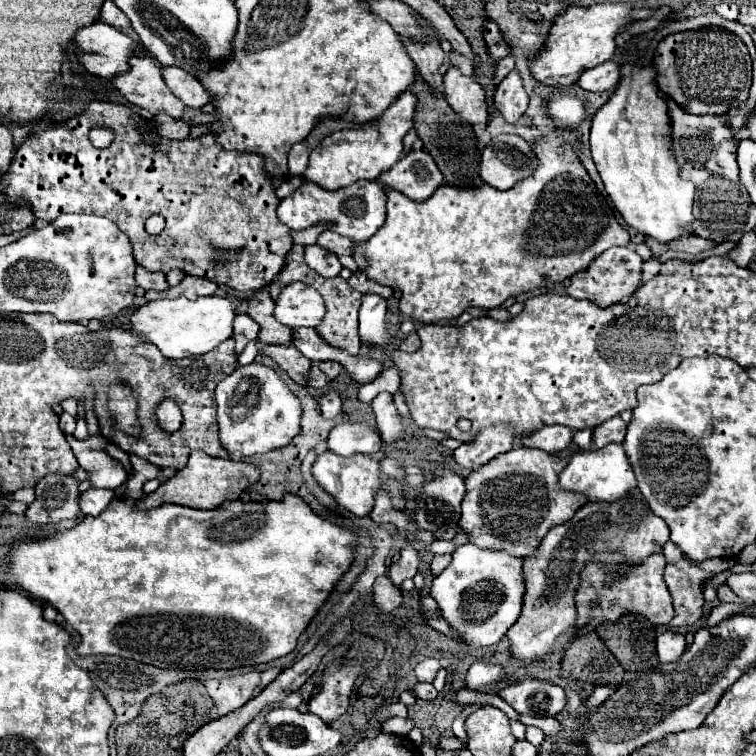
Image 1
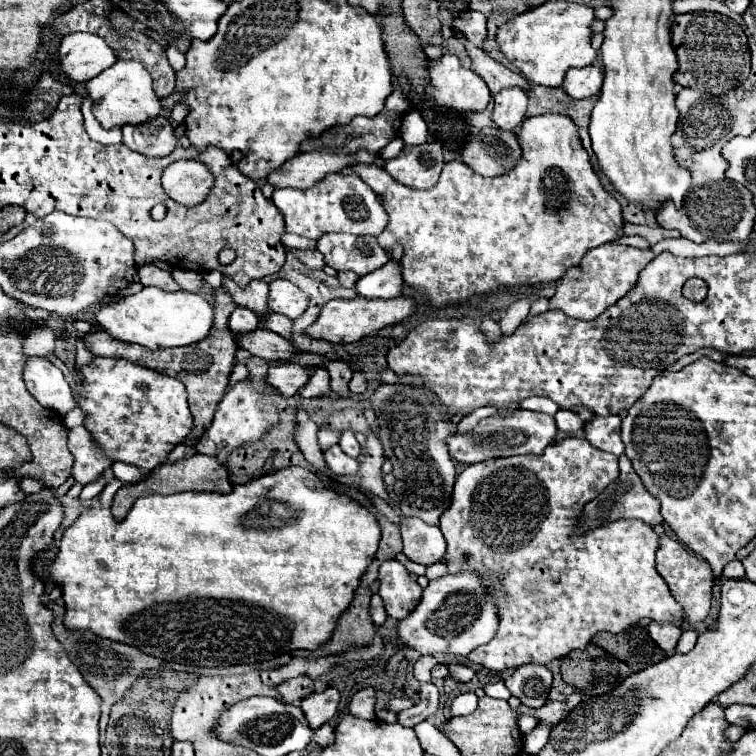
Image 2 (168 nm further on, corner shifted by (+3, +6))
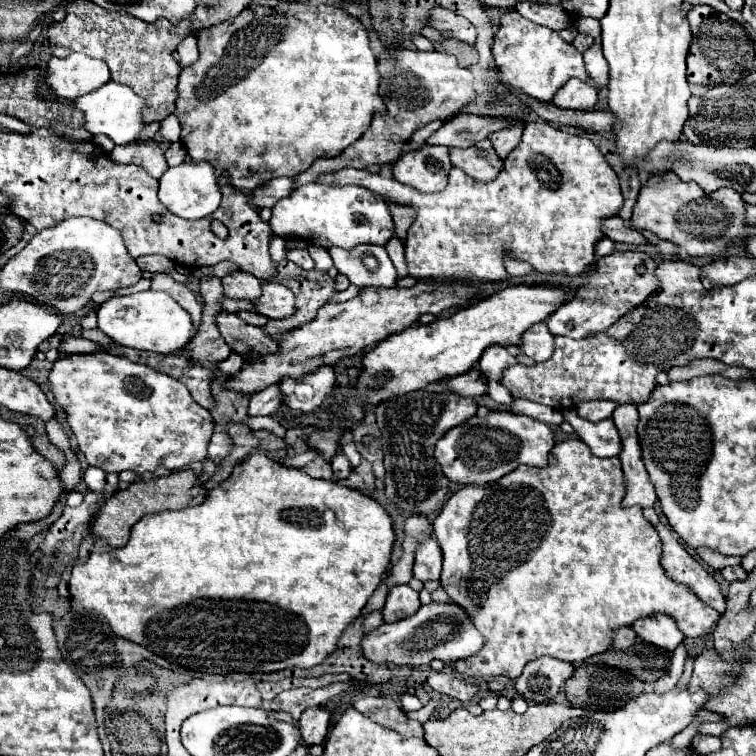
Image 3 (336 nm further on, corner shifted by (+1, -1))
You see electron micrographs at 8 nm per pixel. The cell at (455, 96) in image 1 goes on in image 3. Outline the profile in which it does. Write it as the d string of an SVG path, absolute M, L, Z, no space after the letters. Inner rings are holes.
M401 48L397 56L379 58L381 74L381 94L389 96L389 116L377 116L372 120L369 130L351 146L347 146L339 156L317 158L309 170L297 176L297 186L315 182L317 176L325 172L337 172L341 168L367 168L371 164L395 162L401 156L403 144L409 142L411 134L433 122L433 120L451 120L459 114L461 108L475 102L477 92L473 88L473 74L467 68L461 68L457 60L441 52L417 52Z

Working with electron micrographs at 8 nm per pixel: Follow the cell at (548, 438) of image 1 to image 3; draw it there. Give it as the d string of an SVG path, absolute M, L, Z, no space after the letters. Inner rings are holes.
M495 410L485 418L473 416L449 430L435 448L435 458L441 464L445 476L455 484L487 484L507 472L515 470L517 464L543 466L553 448L551 428L535 418L517 416L505 410Z

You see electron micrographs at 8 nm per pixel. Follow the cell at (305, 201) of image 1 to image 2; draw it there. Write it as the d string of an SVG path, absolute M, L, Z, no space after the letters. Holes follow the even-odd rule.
M333 173L311 189L275 189L273 203L285 217L285 231L315 241L325 233L379 235L387 227L387 213L379 195L353 173Z

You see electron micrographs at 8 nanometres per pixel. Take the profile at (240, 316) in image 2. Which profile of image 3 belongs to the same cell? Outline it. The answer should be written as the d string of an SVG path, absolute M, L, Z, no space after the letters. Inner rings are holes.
M241 312L241 320L251 324L251 326L265 326L269 322L267 316L261 316L261 314L255 314L255 312Z

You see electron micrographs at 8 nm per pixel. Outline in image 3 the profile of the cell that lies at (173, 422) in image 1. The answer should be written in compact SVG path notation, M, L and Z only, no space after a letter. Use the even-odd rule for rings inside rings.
M93 352L59 358L49 374L49 386L55 402L65 410L67 422L89 466L101 468L105 474L131 470L135 476L141 476L145 472L153 474L159 468L179 470L207 456L207 444L215 426L211 412L195 404L189 390L169 374L143 364L135 364L123 356Z

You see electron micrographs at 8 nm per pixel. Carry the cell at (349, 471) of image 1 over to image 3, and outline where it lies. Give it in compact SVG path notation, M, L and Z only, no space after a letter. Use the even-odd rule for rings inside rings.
M337 452L337 456L331 460L331 468L333 468L333 474L341 480L351 474L351 464L343 452Z

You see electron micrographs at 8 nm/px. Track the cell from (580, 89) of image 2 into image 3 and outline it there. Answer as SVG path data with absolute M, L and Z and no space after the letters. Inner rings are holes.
M579 78L569 80L551 100L559 108L573 108L573 110L591 110L597 102L597 88L589 82Z

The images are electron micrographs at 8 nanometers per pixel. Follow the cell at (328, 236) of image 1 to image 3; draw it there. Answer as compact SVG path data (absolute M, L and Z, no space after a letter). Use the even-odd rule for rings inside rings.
M359 244L351 250L331 248L329 250L339 274L345 274L353 284L365 286L385 286L391 288L397 282L393 262L387 256L385 246Z

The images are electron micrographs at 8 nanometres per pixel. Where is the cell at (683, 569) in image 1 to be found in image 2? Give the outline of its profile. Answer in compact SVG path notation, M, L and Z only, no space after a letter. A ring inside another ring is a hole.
M661 535L657 549L657 571L667 581L675 599L683 605L685 623L695 624L707 617L711 607L711 587L713 587L713 573L707 561L695 557L695 553L691 553L681 541L671 539L669 535Z

